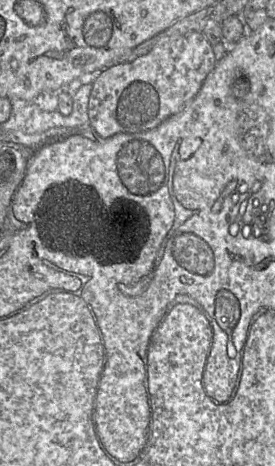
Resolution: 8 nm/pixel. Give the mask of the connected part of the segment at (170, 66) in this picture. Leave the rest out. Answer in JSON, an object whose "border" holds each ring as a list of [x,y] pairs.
{"border":[[[201,32],[163,38],[146,55],[93,75],[89,124],[103,138],[151,130],[191,102],[215,65],[212,46]]]}

